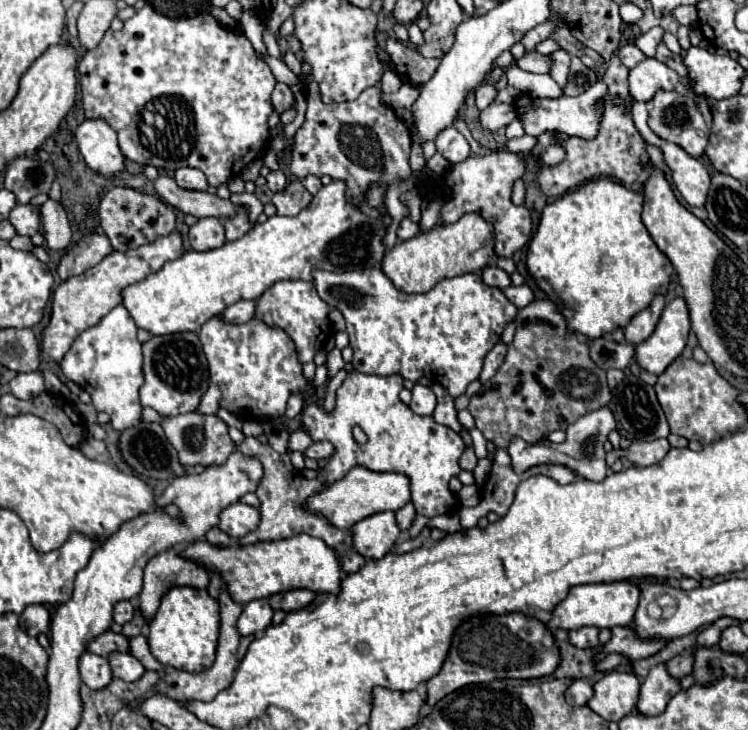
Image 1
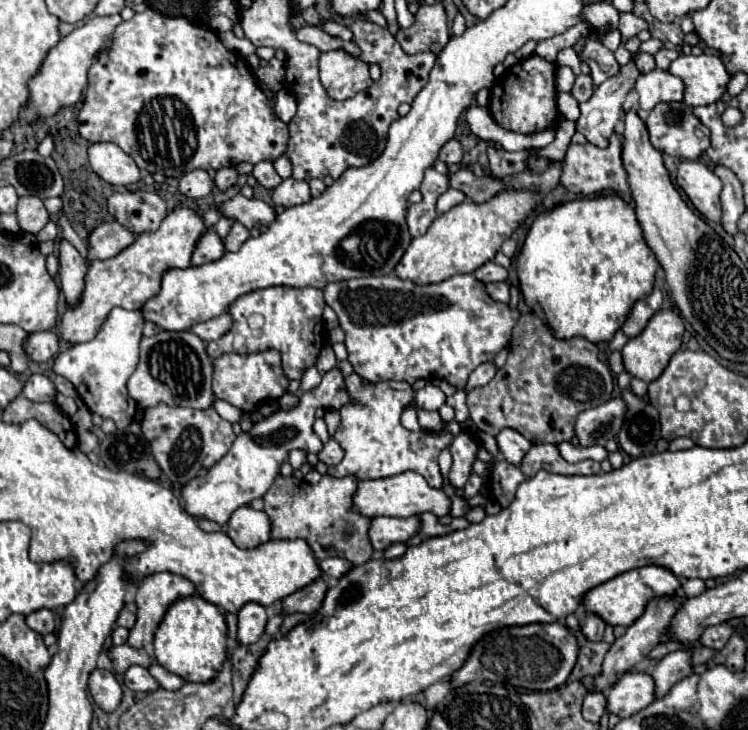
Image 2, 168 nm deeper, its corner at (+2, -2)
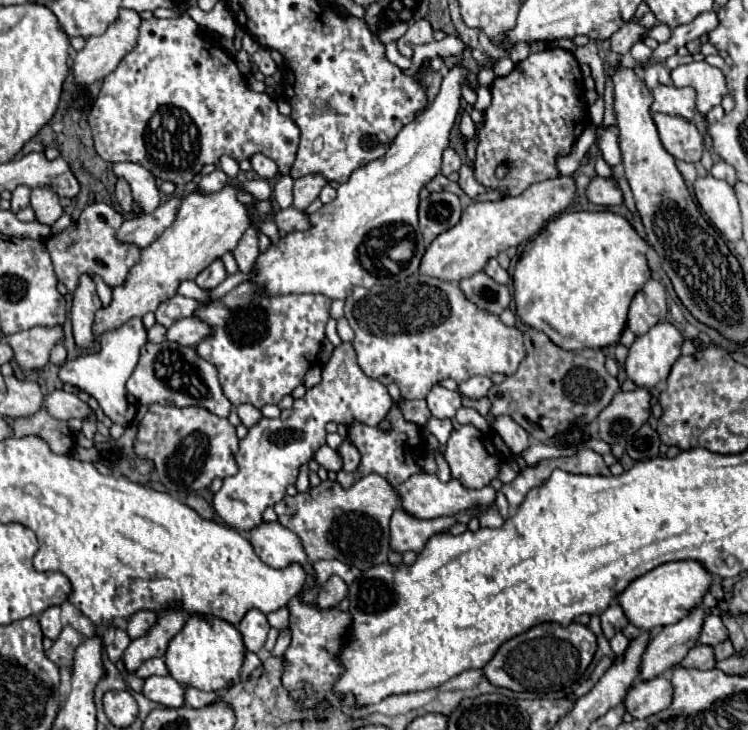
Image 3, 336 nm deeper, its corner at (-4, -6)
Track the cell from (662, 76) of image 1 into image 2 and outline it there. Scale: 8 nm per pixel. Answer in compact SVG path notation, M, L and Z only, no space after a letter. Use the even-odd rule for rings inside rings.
M651 70L639 74L635 82L635 90L639 94L639 106L643 110L651 110L657 102L681 102L683 100L683 82L667 70Z

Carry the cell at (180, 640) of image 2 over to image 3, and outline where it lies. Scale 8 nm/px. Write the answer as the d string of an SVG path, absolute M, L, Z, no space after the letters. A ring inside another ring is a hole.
M197 614L189 616L183 630L169 642L165 654L165 664L169 668L169 674L177 682L205 692L211 690L217 692L237 684L243 660L245 660L245 646L239 630L219 618L207 618Z

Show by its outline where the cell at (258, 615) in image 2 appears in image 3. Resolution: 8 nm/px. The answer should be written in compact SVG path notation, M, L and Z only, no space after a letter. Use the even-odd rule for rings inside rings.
M249 610L245 614L245 618L239 622L239 632L243 636L245 648L249 652L259 652L263 648L263 644L265 644L269 628L271 626L269 626L265 614L261 614L259 610Z

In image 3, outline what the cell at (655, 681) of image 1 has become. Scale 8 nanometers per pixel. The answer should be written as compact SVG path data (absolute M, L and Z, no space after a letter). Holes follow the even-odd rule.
M697 644L689 650L689 654L683 658L681 666L687 668L699 668L699 670L709 670L715 666L715 654L713 654L713 646L705 646L705 644Z

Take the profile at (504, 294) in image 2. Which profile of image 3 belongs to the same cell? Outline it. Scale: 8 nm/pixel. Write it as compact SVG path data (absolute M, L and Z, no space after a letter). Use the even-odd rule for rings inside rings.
M479 270L477 274L459 280L459 288L465 294L465 298L469 302L473 302L477 308L491 312L491 314L501 314L509 302L511 302L511 294L507 290L507 286L497 284L493 278L489 278L483 270Z

